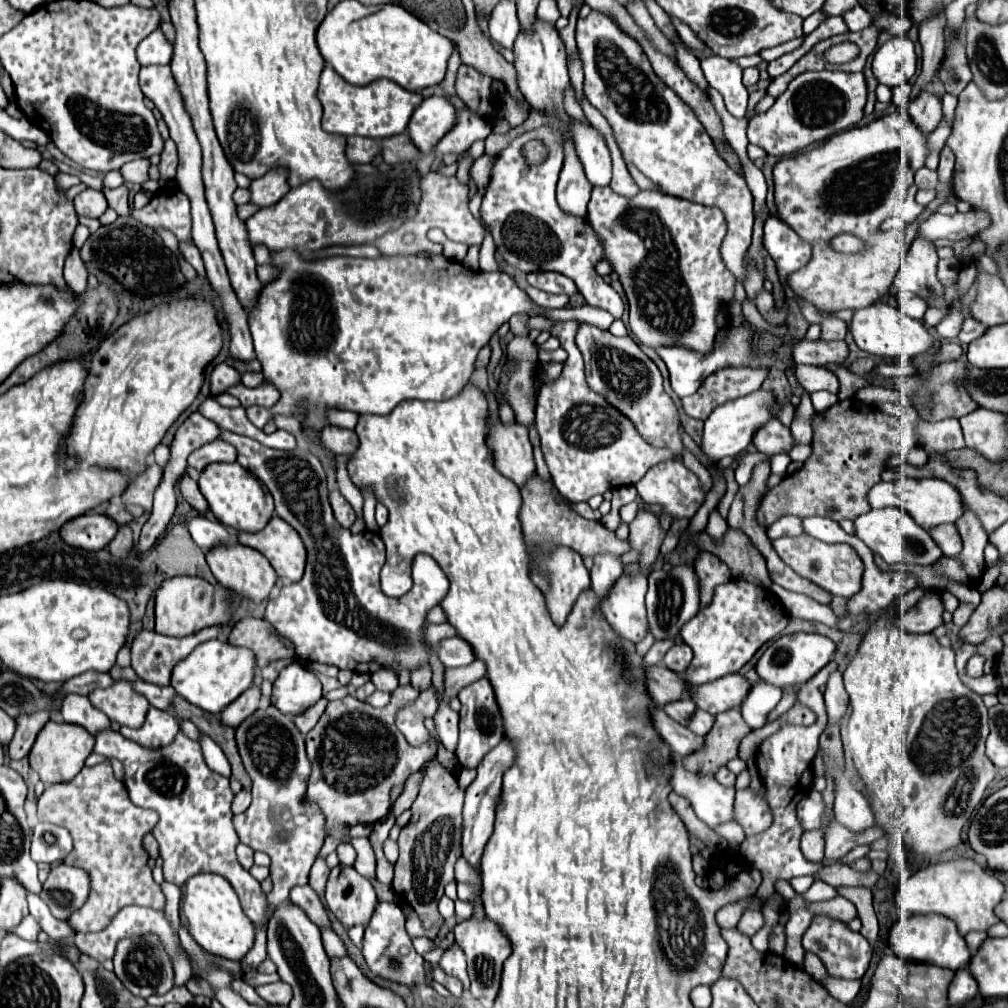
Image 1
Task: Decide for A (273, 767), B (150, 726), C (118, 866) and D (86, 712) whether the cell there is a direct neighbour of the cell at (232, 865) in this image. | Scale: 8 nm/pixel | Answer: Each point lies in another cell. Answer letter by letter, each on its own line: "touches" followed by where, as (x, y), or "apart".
A: touches (235, 829)
B: touches (147, 746)
C: touches (141, 806)
D: touches (102, 730)

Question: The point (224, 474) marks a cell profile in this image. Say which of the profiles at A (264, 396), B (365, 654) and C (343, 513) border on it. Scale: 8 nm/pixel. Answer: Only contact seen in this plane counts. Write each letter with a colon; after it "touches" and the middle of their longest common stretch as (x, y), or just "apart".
A: apart
B: touches (260, 482)
C: apart

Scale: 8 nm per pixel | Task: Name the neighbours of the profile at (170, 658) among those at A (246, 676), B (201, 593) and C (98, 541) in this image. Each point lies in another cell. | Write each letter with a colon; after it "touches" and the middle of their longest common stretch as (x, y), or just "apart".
A: touches (188, 655)
B: touches (188, 635)
C: apart

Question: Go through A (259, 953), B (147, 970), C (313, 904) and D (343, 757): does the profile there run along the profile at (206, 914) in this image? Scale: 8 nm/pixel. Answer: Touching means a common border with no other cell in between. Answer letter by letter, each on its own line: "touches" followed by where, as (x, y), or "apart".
A: touches (252, 945)
B: apart
C: apart
D: apart

